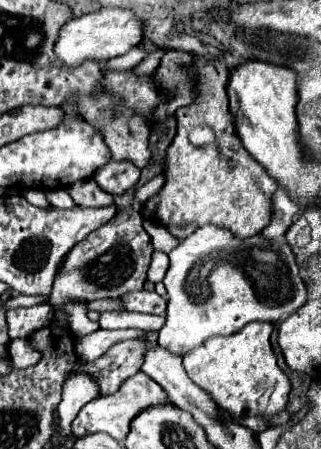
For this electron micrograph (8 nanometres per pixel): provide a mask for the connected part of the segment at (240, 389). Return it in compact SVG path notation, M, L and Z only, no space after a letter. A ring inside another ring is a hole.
M249 323L235 335L207 339L201 347L183 355L183 367L189 379L203 391L207 391L219 405L219 409L229 411L233 419L251 417L255 413L259 415L257 403L261 397L267 397L265 415L269 425L273 423L275 415L279 415L287 407L291 383L277 367L277 359L269 341L271 331L271 323Z

